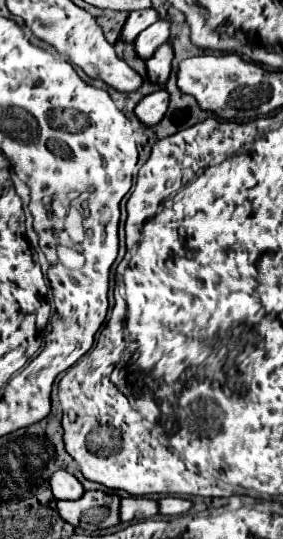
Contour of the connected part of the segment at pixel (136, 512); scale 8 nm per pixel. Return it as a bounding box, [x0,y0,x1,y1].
[119,496,157,522]

